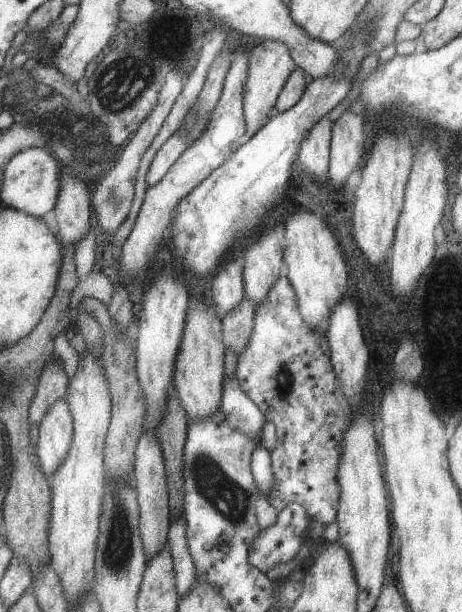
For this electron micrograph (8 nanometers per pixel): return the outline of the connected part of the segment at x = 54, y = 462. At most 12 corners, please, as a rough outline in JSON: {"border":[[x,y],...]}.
{"border":[[64,398],[38,427],[35,454],[48,478],[64,460],[73,421]]}

